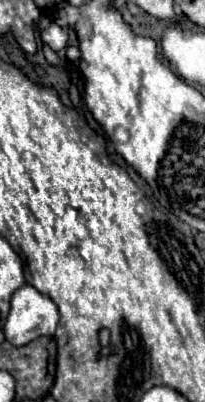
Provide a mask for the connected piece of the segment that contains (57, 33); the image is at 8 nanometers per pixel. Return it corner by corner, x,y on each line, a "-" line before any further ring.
51,22
51,24
41,32
41,40
43,40
49,48
53,48
53,50
63,50
63,48
67,46
67,32
65,32
61,26
57,26
55,22

